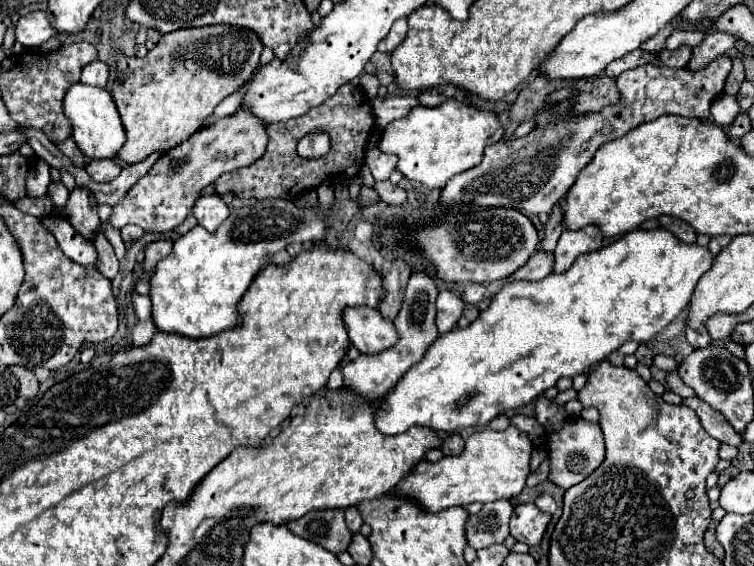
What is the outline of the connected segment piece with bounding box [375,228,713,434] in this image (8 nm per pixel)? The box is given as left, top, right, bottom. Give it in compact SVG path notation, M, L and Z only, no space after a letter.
M665 228L631 230L609 246L579 256L563 274L549 274L537 282L509 282L467 328L453 328L431 344L423 360L411 366L397 386L387 392L385 410L377 414L375 424L385 434L401 434L411 426L427 426L437 432L485 426L497 414L539 398L559 378L587 372L627 340L653 340L689 304L697 280L711 264L713 254L709 248L683 244Z

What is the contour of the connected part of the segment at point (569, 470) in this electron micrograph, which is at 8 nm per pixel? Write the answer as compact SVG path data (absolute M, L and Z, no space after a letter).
M569 418L565 428L547 434L547 446L551 454L549 480L565 490L585 480L605 458L605 444L603 444L603 434L599 424L587 424L581 418Z

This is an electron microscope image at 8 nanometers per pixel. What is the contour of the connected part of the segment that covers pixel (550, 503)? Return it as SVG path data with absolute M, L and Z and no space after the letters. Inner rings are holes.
M545 492L535 500L535 506L541 508L543 512L549 512L549 514L555 512L555 500L553 500L551 494L545 494Z

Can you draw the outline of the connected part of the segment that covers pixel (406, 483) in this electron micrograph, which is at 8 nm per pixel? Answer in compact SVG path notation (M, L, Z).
M515 426L495 432L491 428L471 434L465 442L465 450L459 456L445 456L431 464L423 460L405 476L395 492L417 500L427 512L439 512L451 506L469 506L473 502L495 502L519 494L529 474L529 458L533 452L531 438Z

